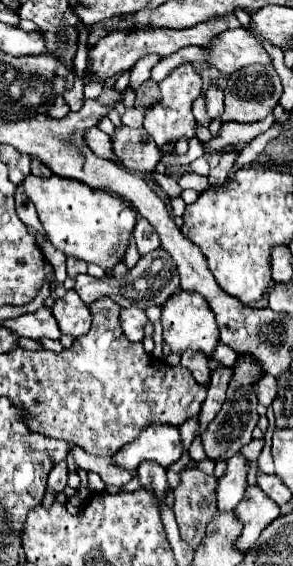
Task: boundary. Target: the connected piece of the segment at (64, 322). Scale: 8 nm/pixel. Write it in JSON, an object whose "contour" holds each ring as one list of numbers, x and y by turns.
{"contour":[[67,290,63,298,57,298,51,310,63,334,71,334,77,338,91,328,89,306,85,306,83,300,73,290]]}

